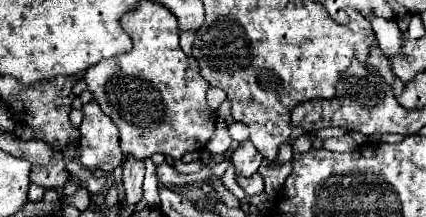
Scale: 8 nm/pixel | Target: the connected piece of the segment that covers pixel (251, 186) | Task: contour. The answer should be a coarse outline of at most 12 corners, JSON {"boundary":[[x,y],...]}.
{"boundary":[[260,173],[252,177],[236,177],[248,195],[260,195],[264,181]]}

